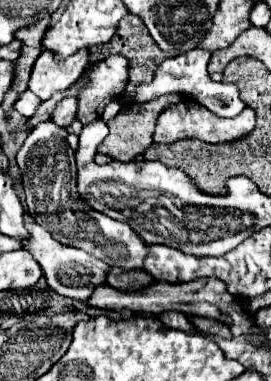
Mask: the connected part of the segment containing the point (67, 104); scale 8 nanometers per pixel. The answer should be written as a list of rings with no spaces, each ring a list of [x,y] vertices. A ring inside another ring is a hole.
[[[63,98],[55,112],[51,114],[51,120],[61,126],[61,128],[69,128],[69,124],[75,120],[75,108],[77,108],[77,100],[75,98]]]

